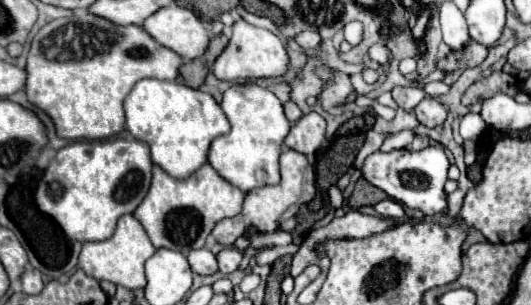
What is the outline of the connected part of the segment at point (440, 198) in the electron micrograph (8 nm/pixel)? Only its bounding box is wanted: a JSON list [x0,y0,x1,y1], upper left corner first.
[362,147,448,217]

